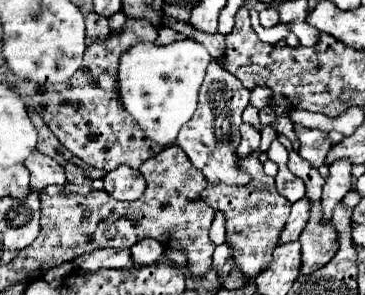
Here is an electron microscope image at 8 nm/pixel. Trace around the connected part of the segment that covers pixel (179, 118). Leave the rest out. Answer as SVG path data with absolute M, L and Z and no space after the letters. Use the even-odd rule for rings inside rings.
M182 39L162 47L146 41L130 47L120 55L120 99L144 135L156 145L172 145L178 137L178 131L194 115L198 89L210 61L212 57L206 47L194 39Z

